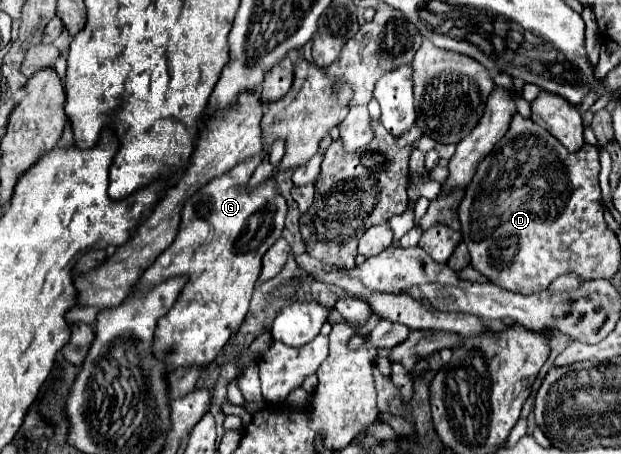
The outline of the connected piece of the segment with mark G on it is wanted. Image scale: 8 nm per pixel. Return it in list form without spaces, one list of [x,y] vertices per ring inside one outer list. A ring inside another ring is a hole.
[[[283,139],[273,141],[267,153],[249,157],[243,165],[235,165],[231,173],[223,173],[223,177],[215,177],[215,181],[203,185],[203,189],[185,201],[175,241],[143,273],[137,285],[139,291],[147,291],[175,275],[189,277],[179,299],[155,331],[155,355],[169,367],[203,367],[213,363],[245,319],[255,281],[261,273],[261,259],[281,237],[287,217],[287,201],[277,191],[277,179],[267,179],[255,189],[247,189],[247,185],[263,157],[275,167],[283,159],[283,153]]]

